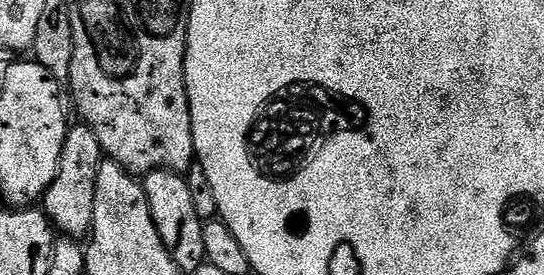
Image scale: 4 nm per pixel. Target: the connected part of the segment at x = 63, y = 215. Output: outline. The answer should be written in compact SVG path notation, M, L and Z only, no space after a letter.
M81 122L75 124L75 128L73 125L66 133L58 173L44 197L44 211L61 235L86 238L94 227L96 178L98 167L101 166L104 157L100 142L96 142L96 134L92 129Z

